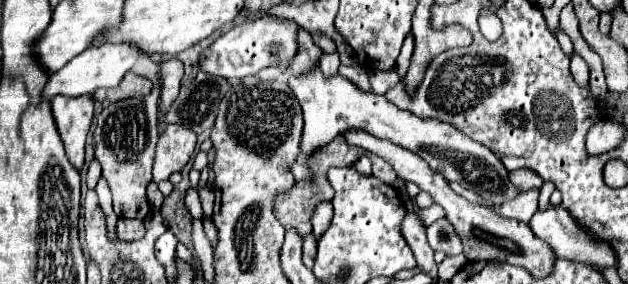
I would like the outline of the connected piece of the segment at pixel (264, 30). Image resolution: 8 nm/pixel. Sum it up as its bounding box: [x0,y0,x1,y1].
[200,16,298,78]

